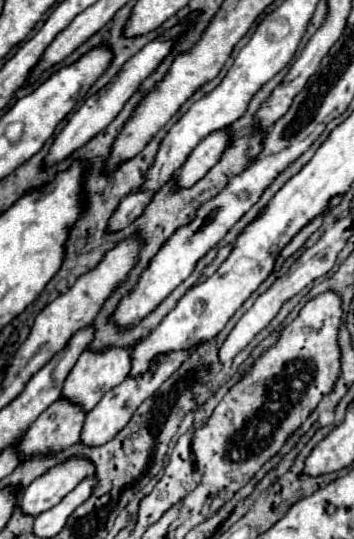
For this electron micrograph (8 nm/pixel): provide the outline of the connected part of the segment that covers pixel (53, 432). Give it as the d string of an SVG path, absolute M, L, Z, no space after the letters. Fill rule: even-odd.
M66 397L56 399L26 431L26 437L18 445L20 459L36 453L60 451L62 447L80 441L82 427L86 421L86 411L82 405L68 401Z

